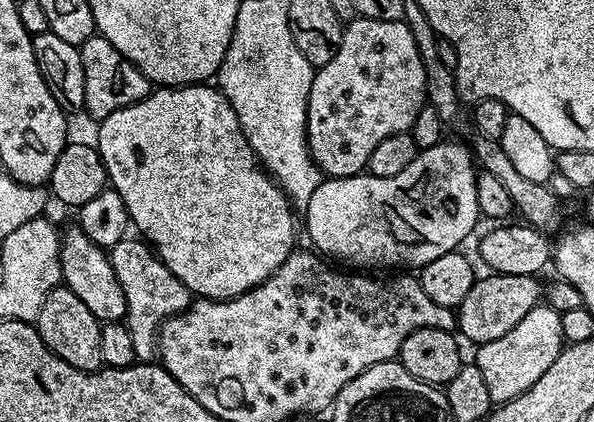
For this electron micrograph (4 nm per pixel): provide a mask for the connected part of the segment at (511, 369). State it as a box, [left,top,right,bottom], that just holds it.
[473,303,564,402]

